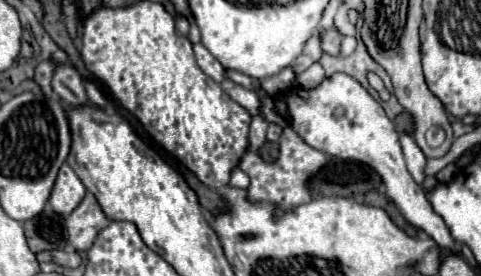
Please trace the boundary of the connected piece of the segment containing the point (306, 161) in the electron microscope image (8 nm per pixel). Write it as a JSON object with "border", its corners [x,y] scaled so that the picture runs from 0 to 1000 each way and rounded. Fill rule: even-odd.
{"border":[[[603,457],[590,464],[578,522],[582,522],[582,565],[578,565],[578,580],[570,594],[549,587],[528,551],[511,551],[499,580],[497,609],[520,638],[516,717],[553,725],[553,732],[565,732],[565,739],[574,739],[582,754],[603,761],[611,746],[644,732],[644,696],[636,681],[636,652],[678,594],[678,565],[665,543],[640,529]]]}

